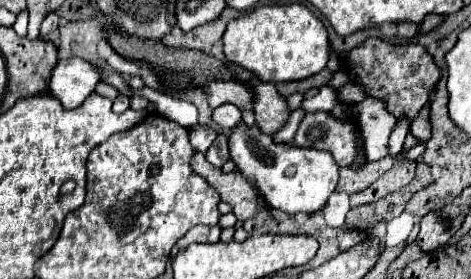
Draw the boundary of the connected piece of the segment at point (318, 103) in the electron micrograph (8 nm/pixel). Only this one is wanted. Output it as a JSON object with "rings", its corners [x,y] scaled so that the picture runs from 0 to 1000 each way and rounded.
{"rings":[[[686,312],[669,348],[643,362],[648,398],[707,398],[715,376],[737,384],[737,369],[728,369],[720,355],[715,319],[707,319],[707,312]]]}

